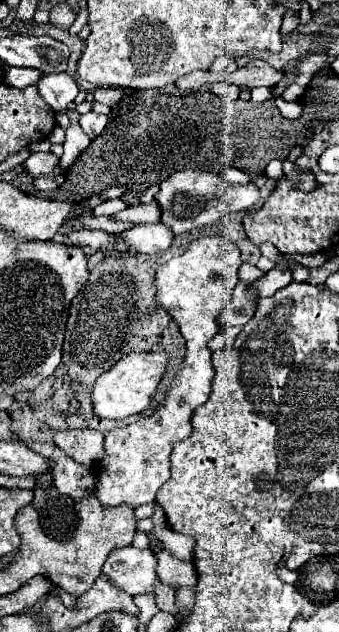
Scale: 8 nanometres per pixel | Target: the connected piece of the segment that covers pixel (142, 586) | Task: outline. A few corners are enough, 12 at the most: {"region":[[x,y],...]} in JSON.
{"region":[[112,550],[102,572],[128,594],[160,582],[152,550]]}

